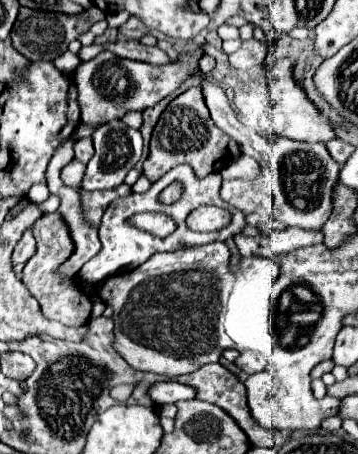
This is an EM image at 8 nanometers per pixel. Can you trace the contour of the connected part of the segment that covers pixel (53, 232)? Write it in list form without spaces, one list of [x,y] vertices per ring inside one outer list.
[[[57,212],[41,216],[33,224],[33,236],[37,240],[37,250],[35,254],[27,260],[23,268],[23,284],[29,288],[29,292],[41,302],[41,310],[49,320],[57,320],[65,326],[83,326],[91,318],[91,300],[89,296],[71,286],[71,290],[63,284],[63,278],[55,274],[57,266],[67,260],[67,256],[73,252],[73,242],[69,238],[69,230],[61,216]]]

